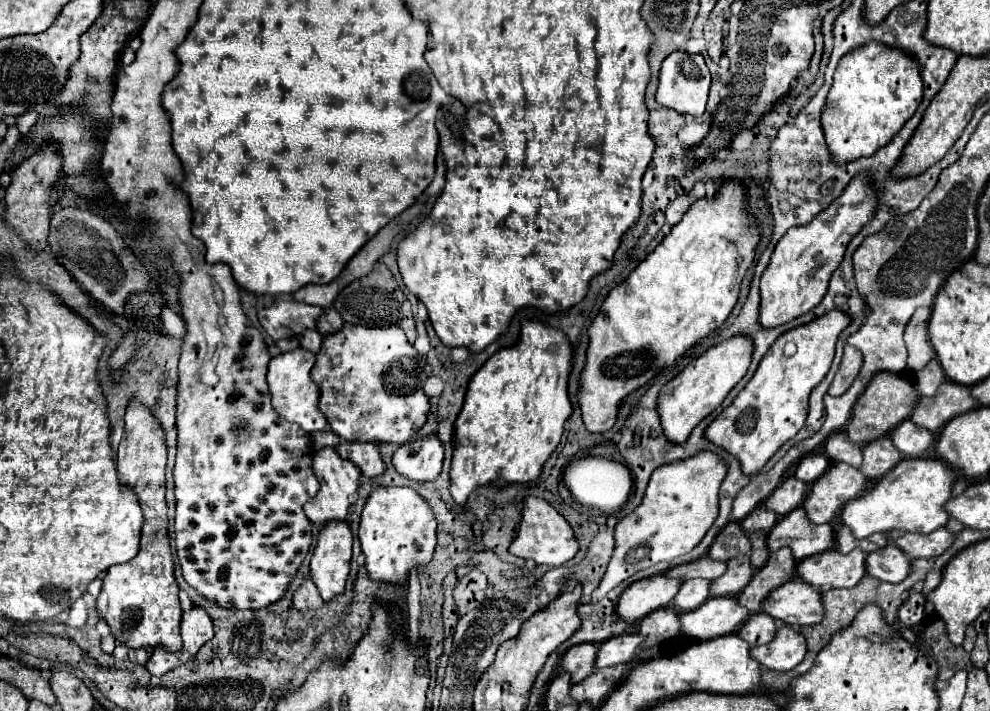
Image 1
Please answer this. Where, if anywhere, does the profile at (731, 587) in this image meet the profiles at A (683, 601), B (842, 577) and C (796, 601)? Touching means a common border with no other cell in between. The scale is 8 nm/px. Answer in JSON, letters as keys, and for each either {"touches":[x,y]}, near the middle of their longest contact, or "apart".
{"A":{"touches":[709,589]},"B":"apart","C":"apart"}

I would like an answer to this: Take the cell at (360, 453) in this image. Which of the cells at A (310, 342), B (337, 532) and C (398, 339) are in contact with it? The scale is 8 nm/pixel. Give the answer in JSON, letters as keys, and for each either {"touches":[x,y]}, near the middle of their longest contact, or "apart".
{"A":"apart","B":"apart","C":{"touches":[360,441]}}

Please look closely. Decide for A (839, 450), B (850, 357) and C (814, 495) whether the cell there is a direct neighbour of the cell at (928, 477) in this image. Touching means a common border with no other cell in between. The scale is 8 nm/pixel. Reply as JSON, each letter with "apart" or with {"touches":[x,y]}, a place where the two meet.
{"A":"apart","B":"apart","C":{"touches":[852,499]}}

